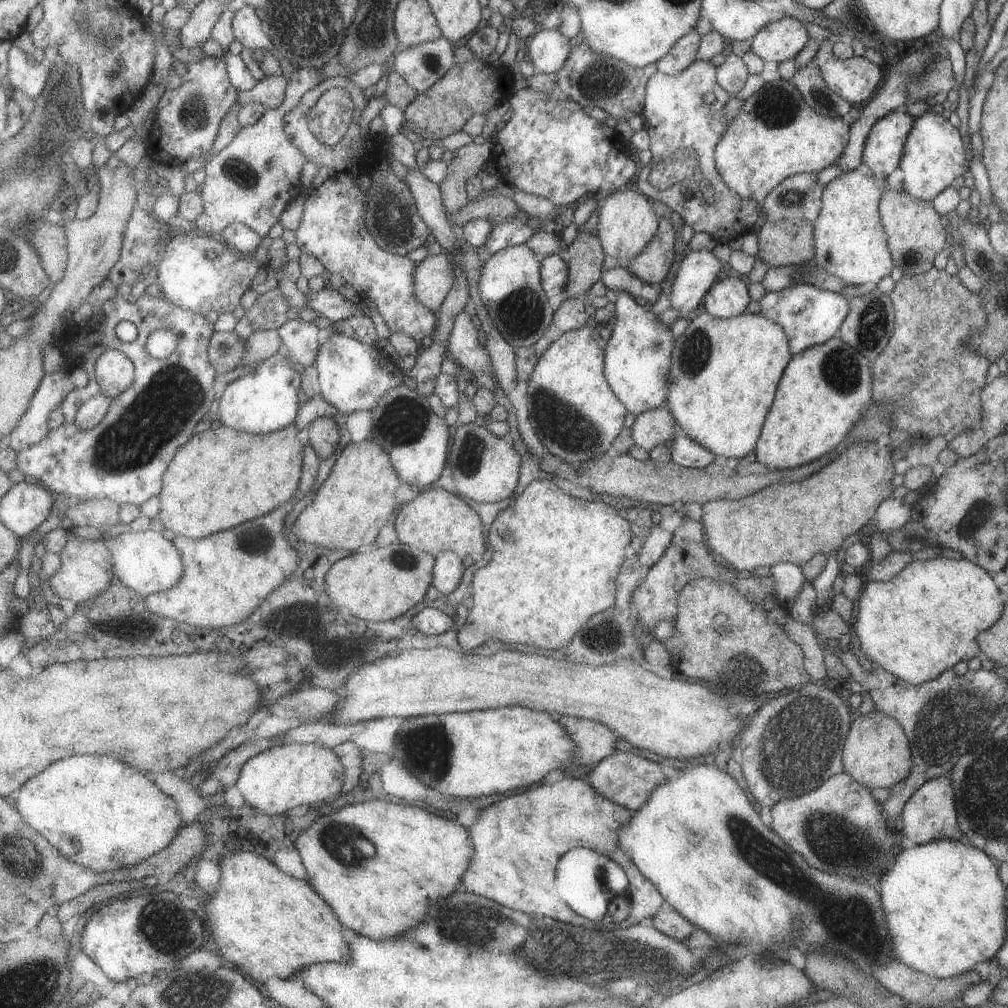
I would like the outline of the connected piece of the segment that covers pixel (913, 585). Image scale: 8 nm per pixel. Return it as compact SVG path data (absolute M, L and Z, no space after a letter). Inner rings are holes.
M935 557L926 561L913 560L886 581L864 580L858 608L853 612L851 622L856 650L863 650L873 665L879 665L884 671L912 685L933 680L956 662L979 657L981 652L975 642L976 636L997 622L1004 605L991 578L984 568L965 557L958 561Z

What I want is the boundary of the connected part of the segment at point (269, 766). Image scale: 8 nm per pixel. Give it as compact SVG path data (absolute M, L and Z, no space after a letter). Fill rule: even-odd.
M317 743L279 744L250 758L243 767L237 788L247 804L268 815L283 815L295 806L319 806L341 798L346 770L334 749Z

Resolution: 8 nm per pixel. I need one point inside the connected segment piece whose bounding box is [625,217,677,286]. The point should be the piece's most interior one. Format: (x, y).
(651, 265)

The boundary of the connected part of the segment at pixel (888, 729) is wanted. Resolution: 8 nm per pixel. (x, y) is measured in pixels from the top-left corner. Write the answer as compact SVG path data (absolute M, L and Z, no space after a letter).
M874 710L852 718L842 744L842 767L857 784L870 790L889 789L910 773L911 765L905 733L893 717Z

